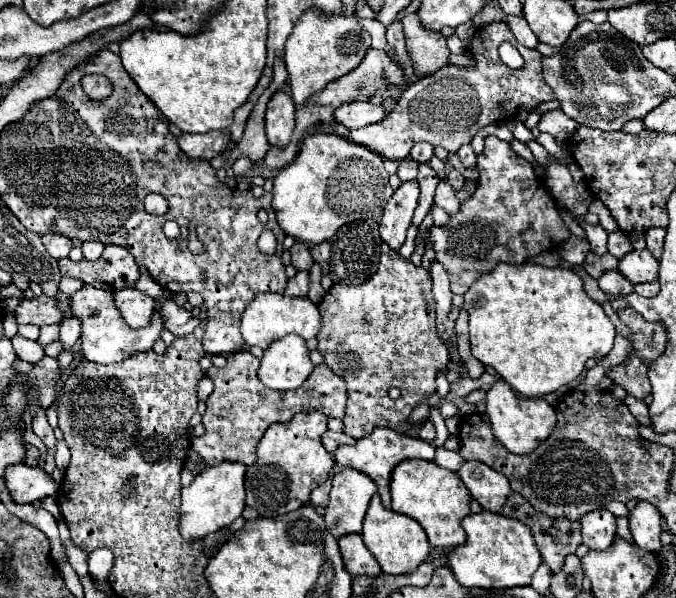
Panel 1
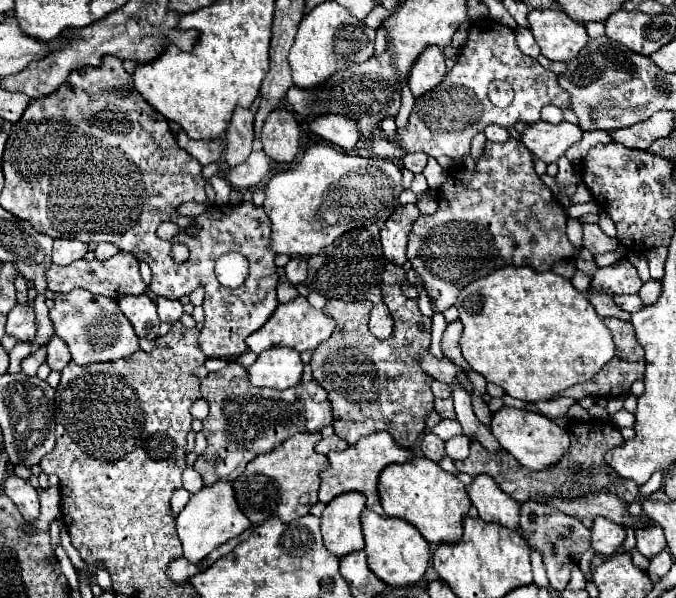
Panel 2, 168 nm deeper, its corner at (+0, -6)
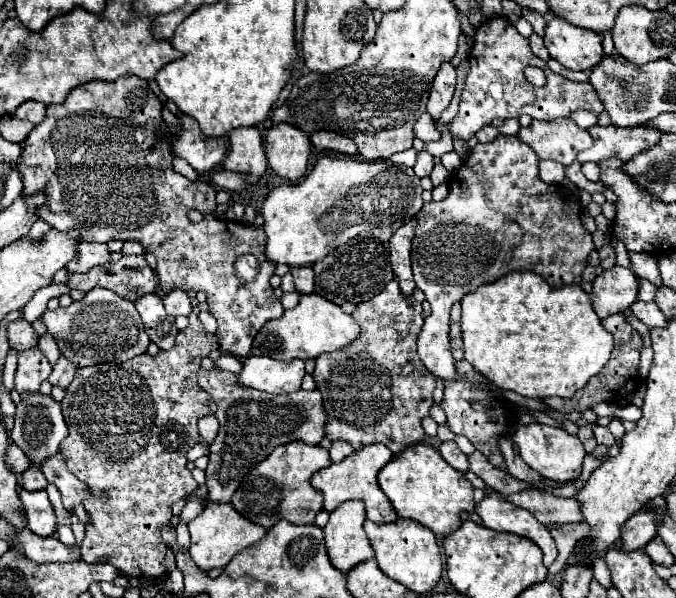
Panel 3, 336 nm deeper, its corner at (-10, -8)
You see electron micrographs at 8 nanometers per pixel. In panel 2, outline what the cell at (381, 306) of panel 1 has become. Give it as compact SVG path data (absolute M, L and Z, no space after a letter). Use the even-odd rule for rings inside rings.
M386 262L382 300L394 318L394 332L386 340L370 336L370 300L326 302L324 312L336 320L336 330L332 332L332 338L314 350L310 366L314 380L318 380L328 390L336 436L344 438L348 444L356 444L362 436L372 432L386 430L400 446L412 448L426 430L428 414L434 410L434 394L430 390L434 380L420 368L420 354L430 346L432 318L420 312L418 300L404 296L404 280L404 266Z

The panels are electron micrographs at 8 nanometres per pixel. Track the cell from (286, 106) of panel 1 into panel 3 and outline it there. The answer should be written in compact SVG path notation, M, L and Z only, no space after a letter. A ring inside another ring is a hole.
M290 124L272 126L264 138L268 166L290 182L296 182L306 174L310 148L308 136Z

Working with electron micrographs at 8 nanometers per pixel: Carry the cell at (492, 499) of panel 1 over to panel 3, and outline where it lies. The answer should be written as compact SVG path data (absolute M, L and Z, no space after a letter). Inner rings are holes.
M488 492L486 498L476 506L476 514L482 518L482 524L496 532L512 532L524 536L540 546L544 552L544 566L550 566L556 556L556 544L544 524L540 524L530 512L502 500L498 492Z

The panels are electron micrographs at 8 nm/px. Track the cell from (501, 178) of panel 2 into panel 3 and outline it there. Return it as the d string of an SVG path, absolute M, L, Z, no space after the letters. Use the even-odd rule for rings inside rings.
M498 136L488 144L478 142L470 150L470 156L450 176L450 194L440 202L426 202L416 214L418 224L412 238L414 282L432 306L432 314L424 320L418 336L418 356L436 378L454 380L456 376L448 342L450 308L478 286L496 282L516 270L536 272L554 288L582 282L582 270L586 268L588 254L594 250L594 242L580 222L580 212L582 206L570 190L540 180L538 156L516 136Z

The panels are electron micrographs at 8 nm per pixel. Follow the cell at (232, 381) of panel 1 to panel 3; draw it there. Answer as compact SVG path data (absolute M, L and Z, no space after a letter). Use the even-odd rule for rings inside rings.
M218 368L198 372L198 386L204 388L212 400L216 402L216 418L220 422L220 430L216 440L210 446L210 462L206 468L206 488L210 502L226 504L242 478L260 464L276 446L288 444L294 440L316 446L324 438L324 422L326 412L322 406L322 394L318 390L306 392L298 390L292 394L270 396L266 392L240 388L236 384L236 374L222 372Z

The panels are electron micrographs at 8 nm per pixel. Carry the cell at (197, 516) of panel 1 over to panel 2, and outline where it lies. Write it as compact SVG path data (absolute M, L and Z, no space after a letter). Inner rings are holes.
M216 482L216 486L204 486L200 492L190 496L190 502L176 518L176 530L184 548L184 558L194 564L204 560L214 548L218 548L226 540L242 534L248 526L248 518L244 518L240 506L236 506L232 482Z

